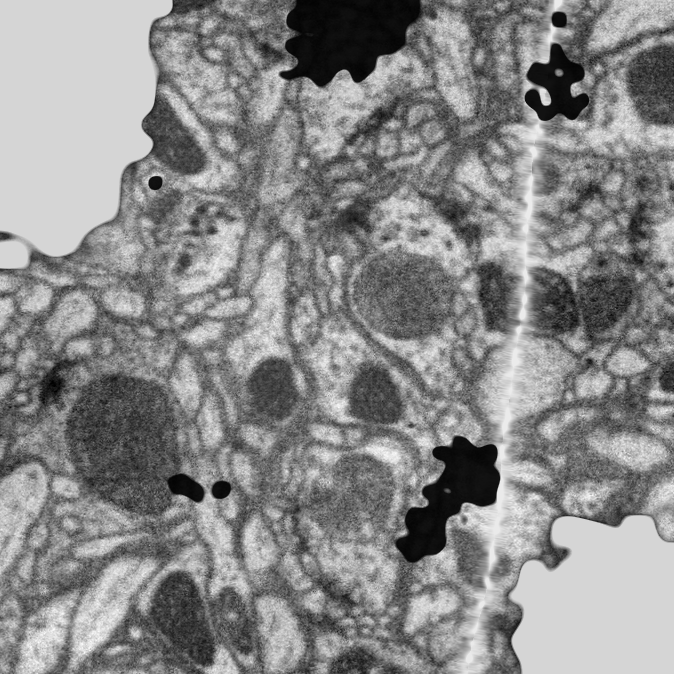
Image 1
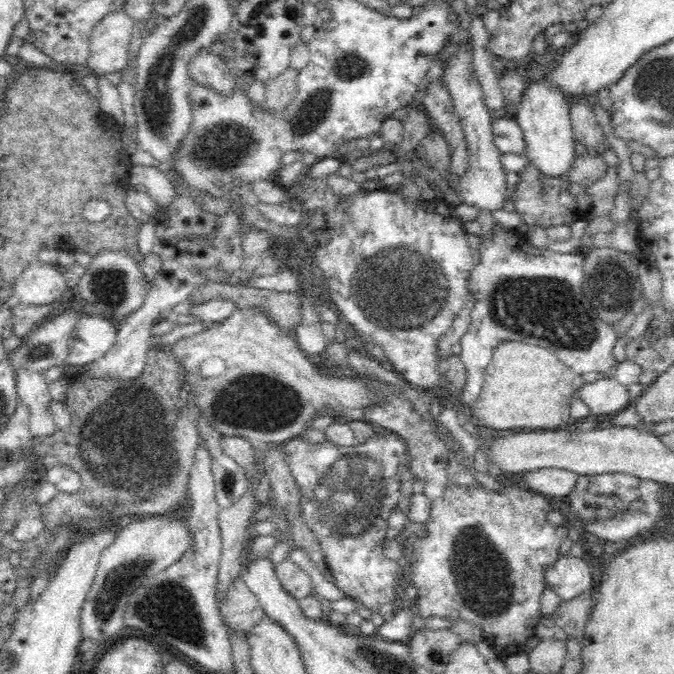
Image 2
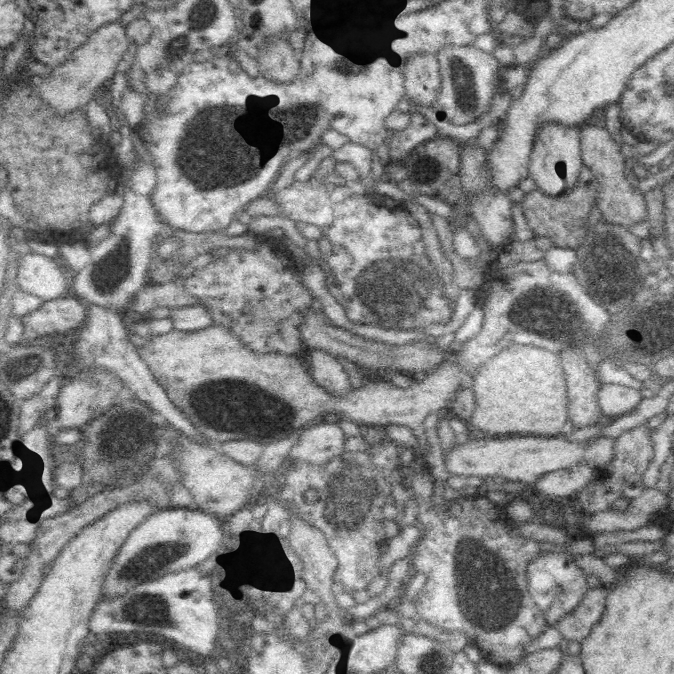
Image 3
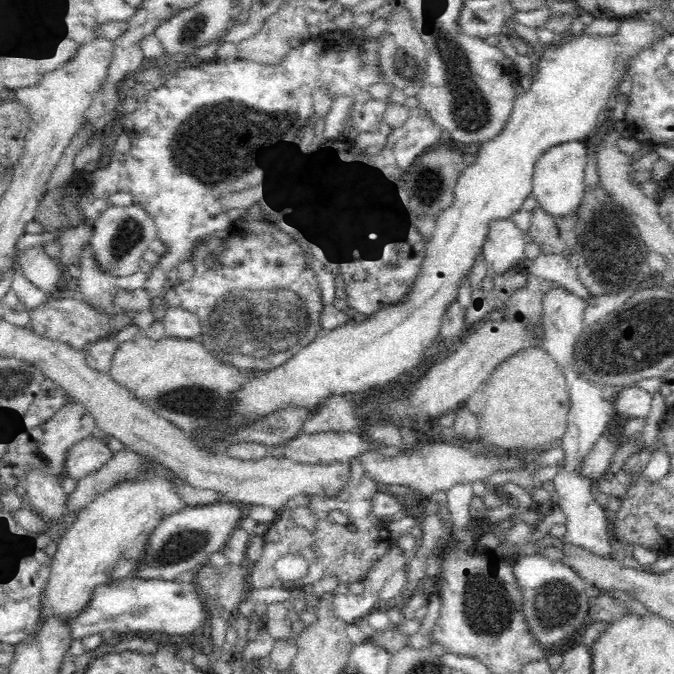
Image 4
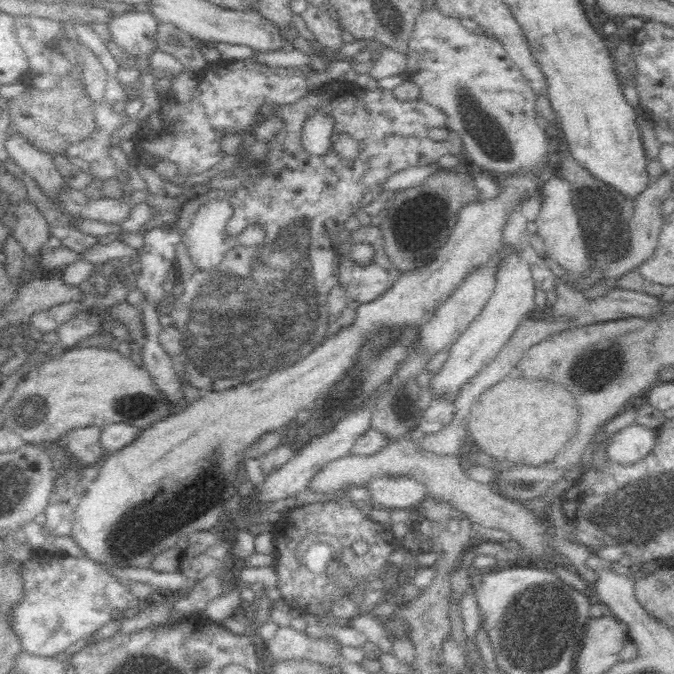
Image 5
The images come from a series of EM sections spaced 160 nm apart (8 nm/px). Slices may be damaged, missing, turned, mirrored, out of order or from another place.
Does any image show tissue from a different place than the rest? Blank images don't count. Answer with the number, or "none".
none

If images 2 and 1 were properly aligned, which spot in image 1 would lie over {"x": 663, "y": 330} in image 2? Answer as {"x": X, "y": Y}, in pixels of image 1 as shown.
{"x": 664, "y": 325}

